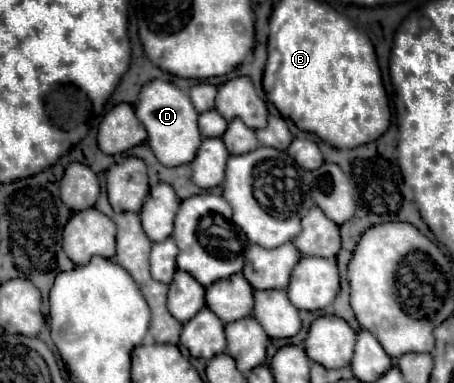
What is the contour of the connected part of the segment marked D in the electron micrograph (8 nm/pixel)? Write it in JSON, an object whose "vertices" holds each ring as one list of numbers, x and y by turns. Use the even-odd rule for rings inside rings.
{"vertices":[[154,79,140,89,138,101,134,103,134,111,136,111,136,117,144,123,146,131,148,131,146,143,150,145,156,159,164,167,186,165,194,159,194,155,202,143,202,135,200,135,198,123,196,123,198,111,192,107,192,101,188,99,186,91,178,89,176,85,172,85,168,81]]}

